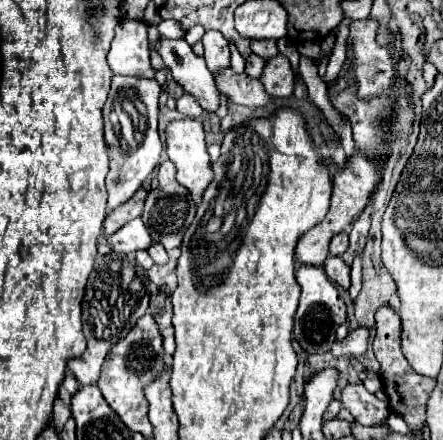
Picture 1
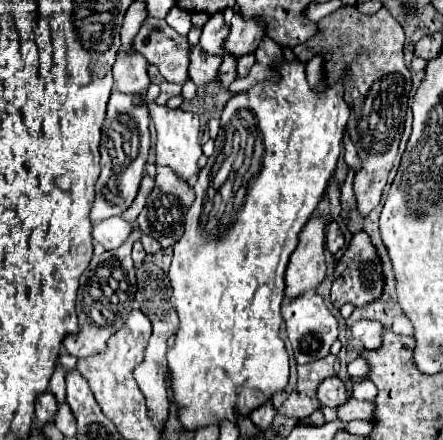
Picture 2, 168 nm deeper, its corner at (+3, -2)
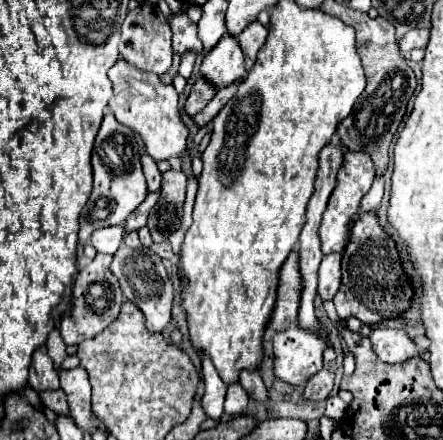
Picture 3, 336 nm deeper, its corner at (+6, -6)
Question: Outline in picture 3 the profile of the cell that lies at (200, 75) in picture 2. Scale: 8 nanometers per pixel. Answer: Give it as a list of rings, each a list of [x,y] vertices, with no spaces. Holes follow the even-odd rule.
[[[168,16],[166,18],[172,30],[172,48],[178,54],[184,54],[186,50],[194,50],[196,54],[202,52],[202,42],[198,38],[196,22],[192,22],[188,16]]]

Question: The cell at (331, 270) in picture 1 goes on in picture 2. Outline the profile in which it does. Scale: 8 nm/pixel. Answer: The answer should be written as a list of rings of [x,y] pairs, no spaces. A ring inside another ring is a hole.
[[[365,232],[353,234],[351,242],[347,244],[343,256],[335,264],[333,272],[333,288],[331,288],[331,302],[333,306],[341,308],[343,304],[351,302],[353,306],[365,306],[371,300],[379,298],[383,290],[383,274],[381,274],[381,260]]]

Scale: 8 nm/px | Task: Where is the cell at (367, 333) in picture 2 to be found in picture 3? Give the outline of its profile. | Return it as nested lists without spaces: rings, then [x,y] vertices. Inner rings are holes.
[[[374,328],[370,340],[378,358],[388,364],[402,364],[410,358],[426,354],[426,350],[420,350],[404,330]]]

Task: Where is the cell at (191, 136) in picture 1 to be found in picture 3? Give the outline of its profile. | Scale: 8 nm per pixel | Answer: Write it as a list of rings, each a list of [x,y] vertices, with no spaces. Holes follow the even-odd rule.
[[[118,60],[110,72],[108,72],[114,94],[108,100],[108,108],[116,116],[116,120],[130,130],[136,130],[146,144],[148,154],[154,160],[170,160],[180,158],[186,152],[186,138],[188,130],[180,120],[180,108],[178,108],[178,92],[172,84],[164,84],[158,76],[140,72],[136,66],[128,64],[126,60]]]

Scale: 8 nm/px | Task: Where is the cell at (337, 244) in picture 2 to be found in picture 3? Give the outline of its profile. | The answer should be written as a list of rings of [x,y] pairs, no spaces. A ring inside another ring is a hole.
[[[348,150],[344,154],[344,160],[342,160],[342,166],[338,170],[338,176],[336,176],[336,188],[332,190],[332,196],[328,198],[328,206],[322,214],[322,222],[320,222],[320,228],[318,228],[318,236],[320,236],[320,250],[322,254],[330,254],[330,252],[338,252],[342,254],[348,240],[350,240],[350,226],[354,224],[354,218],[356,218],[356,212],[360,208],[360,200],[364,198],[364,194],[370,190],[372,182],[374,182],[374,164],[372,164],[372,158],[358,150]]]

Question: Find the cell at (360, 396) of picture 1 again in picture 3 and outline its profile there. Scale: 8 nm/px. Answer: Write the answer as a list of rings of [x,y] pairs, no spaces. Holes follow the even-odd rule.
[[[320,370],[318,374],[314,374],[308,384],[304,386],[304,398],[306,400],[324,400],[330,396],[332,390],[332,382],[334,382],[334,372],[330,370]]]

